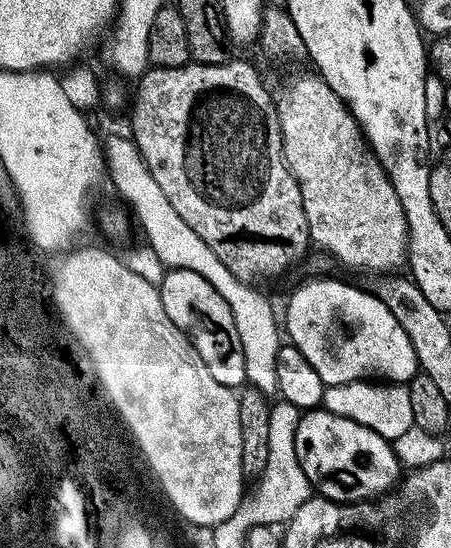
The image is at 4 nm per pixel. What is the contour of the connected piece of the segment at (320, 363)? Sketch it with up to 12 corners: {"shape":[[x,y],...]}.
{"shape":[[309,280],[283,332],[326,386],[418,375],[372,291]]}

